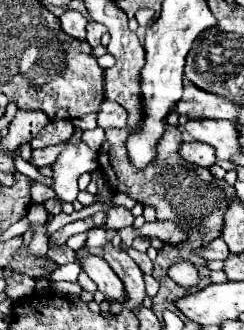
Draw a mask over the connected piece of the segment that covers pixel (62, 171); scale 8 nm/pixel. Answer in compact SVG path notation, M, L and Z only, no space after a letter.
M80 142L78 146L68 146L58 156L58 160L52 168L54 168L54 176L52 176L54 192L62 200L72 202L72 200L76 200L76 194L78 194L78 176L98 168L96 152L86 148L84 142Z

